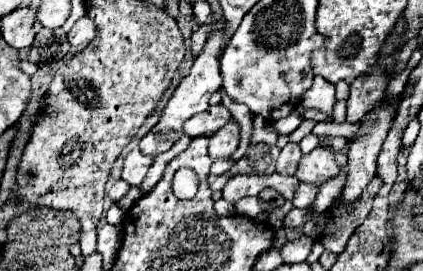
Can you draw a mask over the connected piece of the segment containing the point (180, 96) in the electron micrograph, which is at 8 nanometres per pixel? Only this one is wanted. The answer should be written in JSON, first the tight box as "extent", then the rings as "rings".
{"extent":[138,31,226,155],"rings":[[[218,31],[214,33],[214,37],[208,39],[208,43],[204,45],[202,53],[196,57],[190,73],[180,81],[180,85],[176,87],[176,91],[172,93],[172,97],[168,99],[162,115],[160,115],[160,121],[138,141],[138,147],[140,147],[140,153],[144,155],[158,155],[158,153],[164,153],[168,151],[180,137],[182,137],[182,123],[186,119],[190,119],[192,115],[196,113],[202,113],[208,109],[208,99],[212,93],[216,93],[222,85],[222,79],[220,79],[220,67],[218,67],[218,59],[222,55],[222,47],[226,45],[226,37],[224,37],[224,31]]]}

